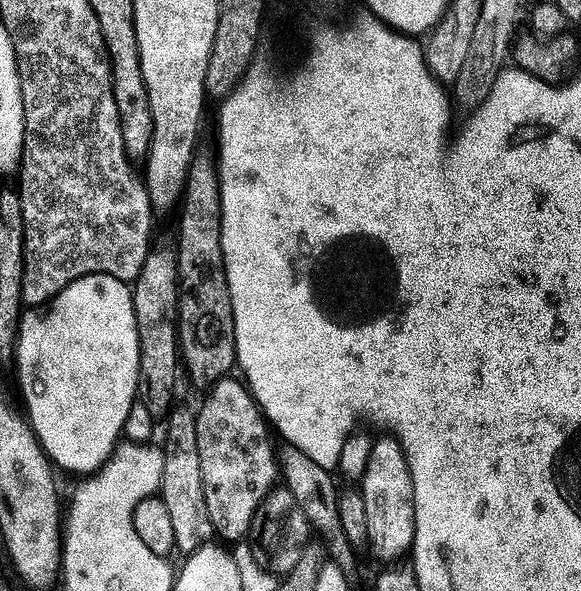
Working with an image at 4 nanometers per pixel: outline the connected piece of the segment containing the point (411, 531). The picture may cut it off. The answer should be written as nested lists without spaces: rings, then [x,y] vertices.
[[[382,436],[374,442],[365,476],[360,481],[360,491],[366,502],[368,544],[372,552],[384,562],[400,562],[411,553],[416,541],[416,501],[413,475],[399,440]]]

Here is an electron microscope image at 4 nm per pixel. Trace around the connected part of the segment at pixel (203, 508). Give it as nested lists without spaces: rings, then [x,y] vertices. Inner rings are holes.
[[[175,407],[169,415],[168,432],[166,434],[166,446],[163,447],[164,462],[162,486],[159,490],[161,500],[169,511],[170,523],[174,526],[174,542],[176,552],[181,557],[192,556],[196,551],[202,550],[208,544],[217,539],[214,530],[214,522],[210,522],[210,512],[206,505],[205,483],[202,482],[202,462],[198,451],[197,413],[192,409]]]

